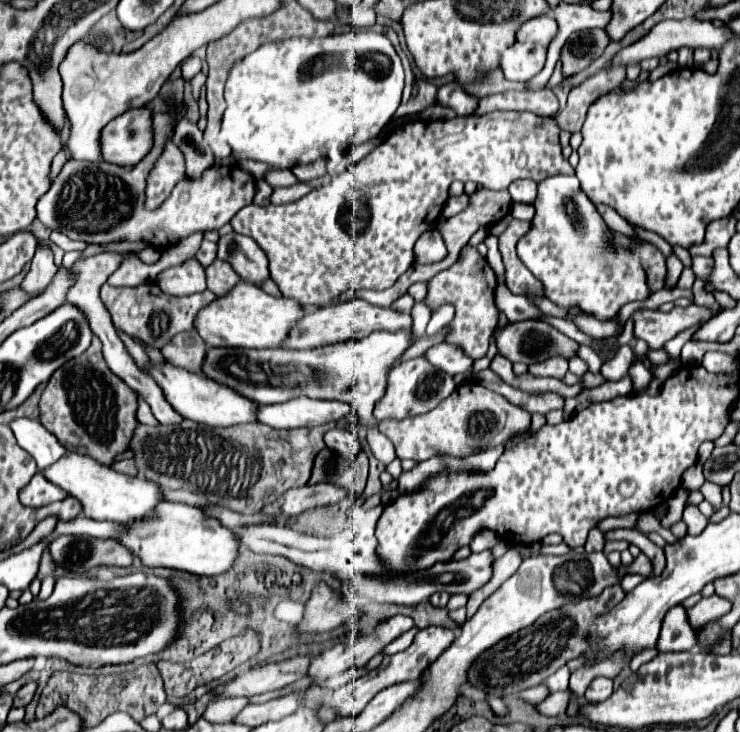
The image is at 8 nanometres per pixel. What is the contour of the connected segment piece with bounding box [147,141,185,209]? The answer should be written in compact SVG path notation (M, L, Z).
M169 141L147 179L147 209L159 207L169 197L171 189L181 181L183 175L185 175L183 155Z

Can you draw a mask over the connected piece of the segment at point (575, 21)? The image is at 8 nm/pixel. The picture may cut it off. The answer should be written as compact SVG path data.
M561 1L553 9L553 17L559 23L559 33L557 33L557 37L549 45L547 61L545 61L543 71L529 81L529 89L539 89L539 87L545 87L547 85L547 81L553 75L555 63L559 59L559 51L561 51L561 47L565 45L565 41L569 39L571 33L583 31L583 29L595 29L595 27L605 29L607 21L611 21L611 9L597 11L591 5L571 5L571 3Z

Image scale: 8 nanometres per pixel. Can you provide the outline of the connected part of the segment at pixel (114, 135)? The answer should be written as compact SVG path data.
M147 107L129 109L103 129L103 161L113 165L137 165L153 145L153 111Z

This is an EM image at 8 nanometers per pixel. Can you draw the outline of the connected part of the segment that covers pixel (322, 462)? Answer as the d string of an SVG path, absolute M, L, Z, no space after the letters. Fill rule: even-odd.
M325 447L315 457L309 485L333 481L333 485L345 487L353 495L361 495L367 483L367 469L369 469L369 463L367 463L365 451L361 451L355 461L349 461Z

